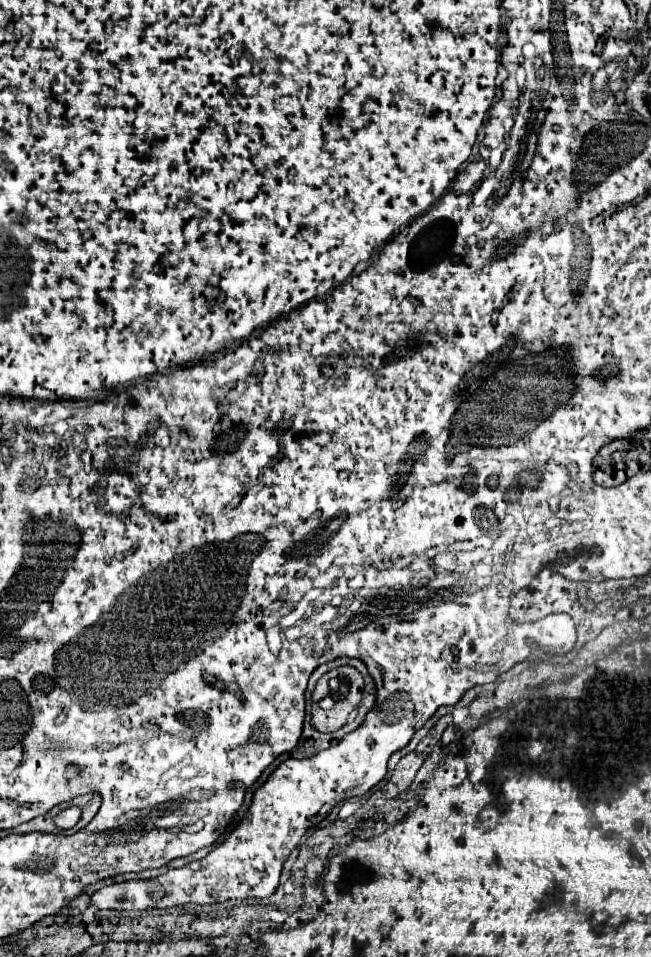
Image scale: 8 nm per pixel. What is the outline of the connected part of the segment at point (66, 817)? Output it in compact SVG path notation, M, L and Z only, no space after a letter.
M66 808L60 814L56 814L56 818L54 818L56 826L62 830L70 830L78 820L80 820L80 808Z

